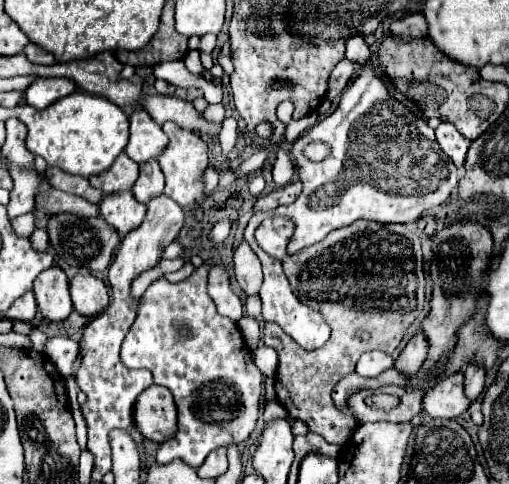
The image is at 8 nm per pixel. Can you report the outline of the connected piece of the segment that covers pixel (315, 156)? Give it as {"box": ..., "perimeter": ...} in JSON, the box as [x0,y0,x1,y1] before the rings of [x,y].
{"box":[305,141,329,161],"perimeter":[[[313,141],[305,147],[305,157],[309,157],[311,161],[321,161],[329,155],[329,145],[323,141]]]}

